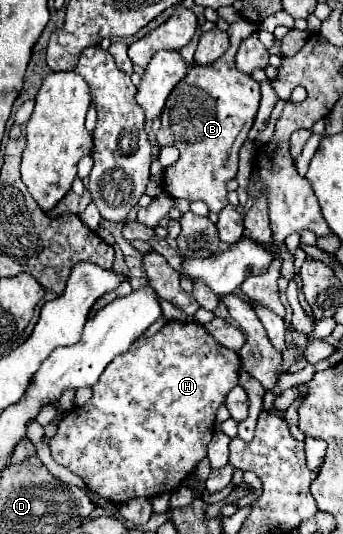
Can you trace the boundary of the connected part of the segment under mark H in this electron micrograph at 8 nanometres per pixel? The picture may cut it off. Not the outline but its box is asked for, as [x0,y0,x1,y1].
[50,321,240,503]

